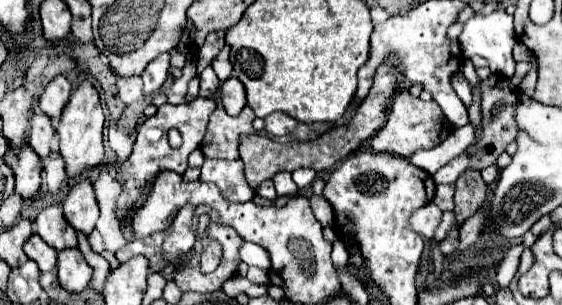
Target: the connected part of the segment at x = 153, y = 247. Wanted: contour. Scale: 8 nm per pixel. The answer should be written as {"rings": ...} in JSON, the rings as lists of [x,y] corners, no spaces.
{"rings":[[[168,227],[166,231],[162,233],[154,233],[154,235],[148,235],[148,237],[142,237],[142,239],[134,239],[130,243],[126,243],[118,253],[116,253],[116,259],[118,261],[128,261],[132,257],[138,257],[138,255],[144,255],[150,263],[150,269],[160,273],[164,267],[168,267],[170,263],[164,263],[164,257],[160,255],[162,251],[162,243],[164,239],[168,237],[168,231],[172,231],[172,227]]]}

